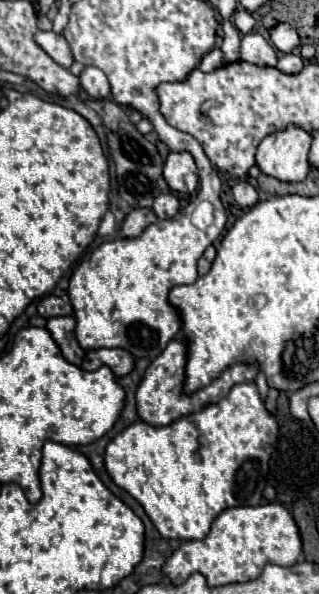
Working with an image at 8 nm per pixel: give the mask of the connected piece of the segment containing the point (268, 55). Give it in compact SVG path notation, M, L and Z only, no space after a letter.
M256 31L246 33L240 41L240 59L256 65L276 65L276 53L274 47Z

